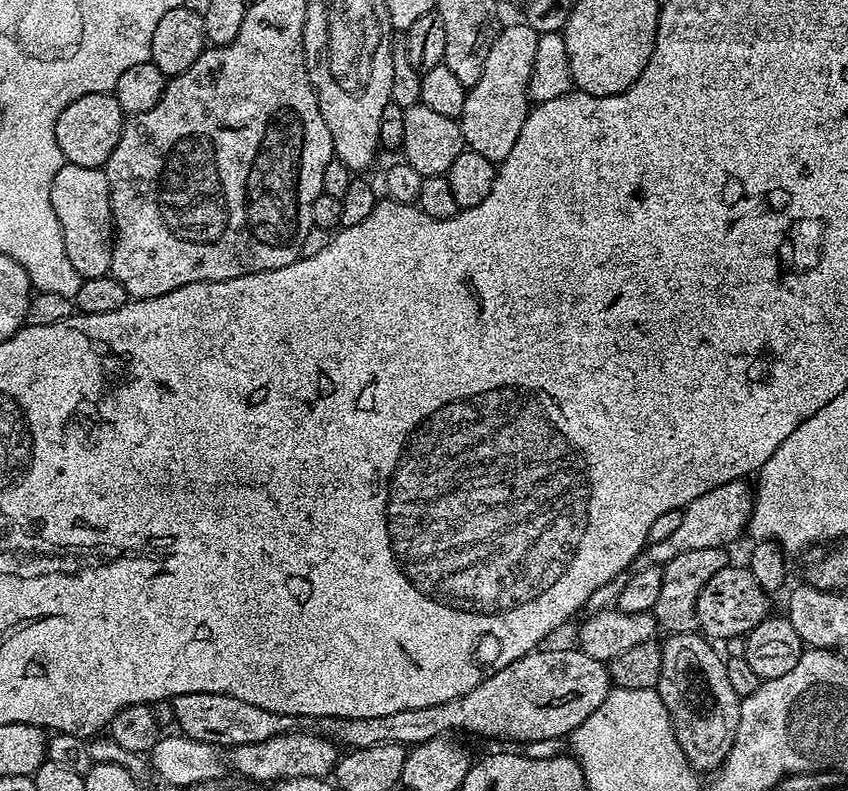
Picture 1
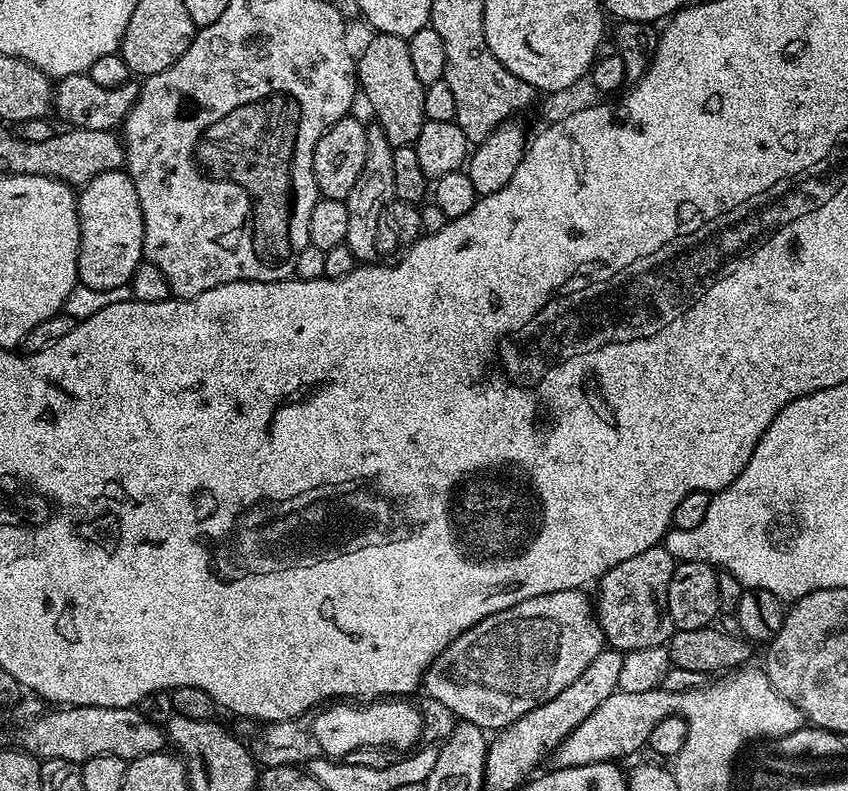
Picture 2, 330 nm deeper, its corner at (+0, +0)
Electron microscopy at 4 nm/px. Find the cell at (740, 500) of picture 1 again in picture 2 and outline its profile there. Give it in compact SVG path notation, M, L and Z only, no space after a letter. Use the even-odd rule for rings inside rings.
M571 588L558 590L554 594L546 594L538 598L526 598L526 602L518 602L518 606L502 610L482 622L478 622L470 630L466 630L434 662L424 671L422 681L423 695L429 700L442 702L453 717L483 730L499 730L518 718L530 714L538 706L550 702L557 694L562 694L594 658L604 651L606 641L604 631L596 620L593 601L587 591Z

